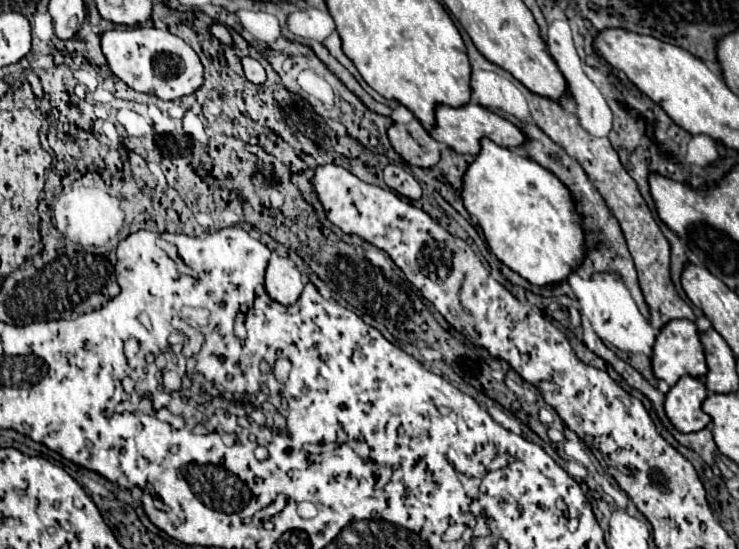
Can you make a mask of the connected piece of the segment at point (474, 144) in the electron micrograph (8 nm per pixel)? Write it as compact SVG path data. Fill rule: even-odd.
M466 103L462 107L436 105L436 125L428 133L436 141L446 143L456 153L466 153L472 157L480 151L480 139L482 137L488 137L494 143L498 143L500 147L508 147L508 149L514 149L514 147L518 147L518 143L522 143L522 131L518 131L518 127L514 127L510 121L504 121L496 113L492 113L484 107L478 107L474 103Z

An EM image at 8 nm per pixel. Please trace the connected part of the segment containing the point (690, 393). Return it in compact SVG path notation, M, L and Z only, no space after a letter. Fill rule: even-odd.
M684 375L666 393L666 415L680 433L694 433L710 423L710 417L702 411L702 401L708 397L706 385L690 375Z

